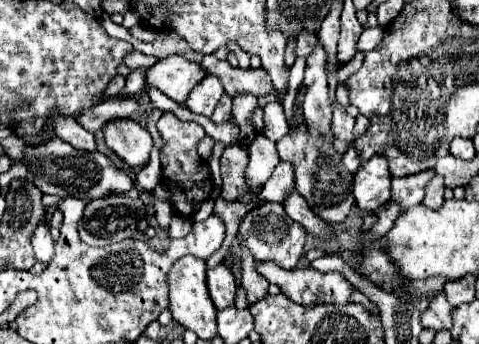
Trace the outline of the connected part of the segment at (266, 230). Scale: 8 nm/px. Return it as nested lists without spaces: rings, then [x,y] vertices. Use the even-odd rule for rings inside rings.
[[[261,202],[253,212],[249,212],[241,226],[239,232],[243,234],[247,248],[251,250],[255,262],[273,262],[285,270],[293,270],[299,262],[299,258],[303,256],[303,244],[305,244],[305,230],[299,228],[299,224],[295,224],[295,220],[291,220],[285,212],[285,208],[281,204],[275,202]]]

